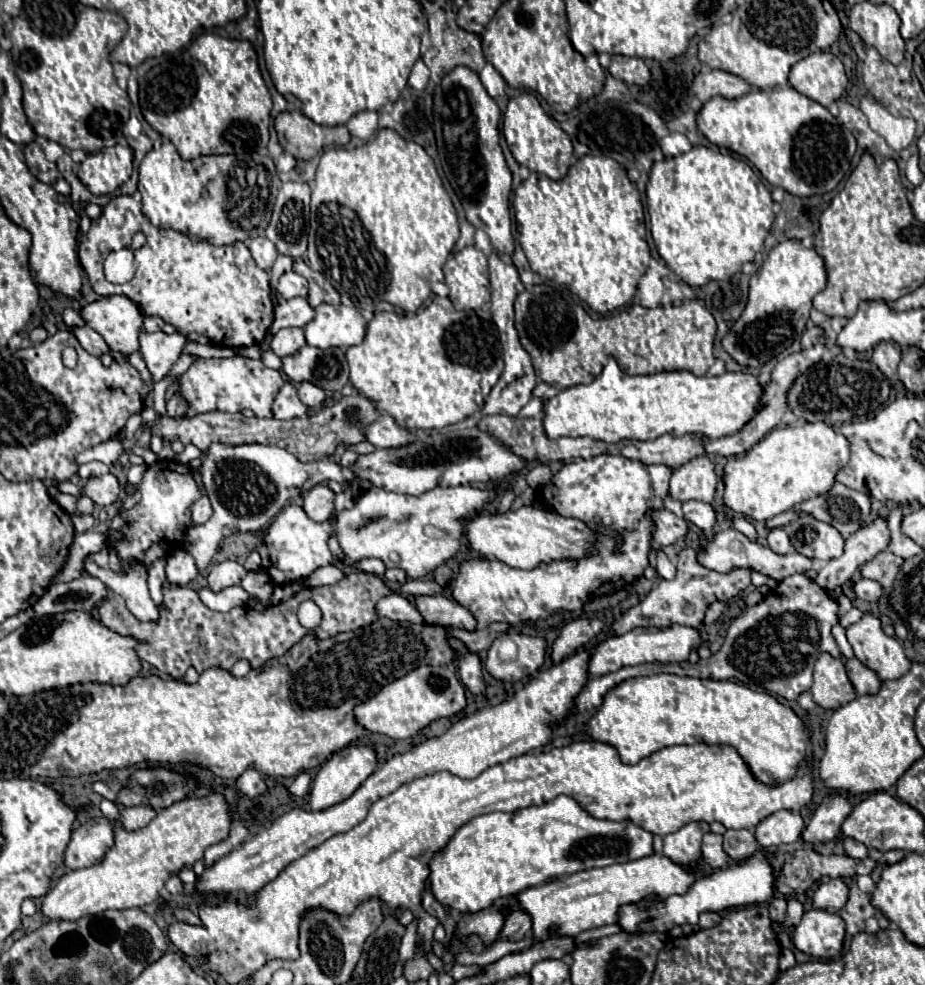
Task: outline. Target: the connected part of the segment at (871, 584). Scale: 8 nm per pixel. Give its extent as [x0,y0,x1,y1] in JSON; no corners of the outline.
[854,579,884,601]

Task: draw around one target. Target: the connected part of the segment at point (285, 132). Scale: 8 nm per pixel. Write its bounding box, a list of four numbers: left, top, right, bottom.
[274,111,322,159]

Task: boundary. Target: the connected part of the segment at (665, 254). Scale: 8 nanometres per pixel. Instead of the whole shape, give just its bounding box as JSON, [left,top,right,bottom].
[646,145,774,287]

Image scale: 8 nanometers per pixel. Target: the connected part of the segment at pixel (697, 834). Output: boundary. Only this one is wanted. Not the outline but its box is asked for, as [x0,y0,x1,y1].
[664,823,710,867]

